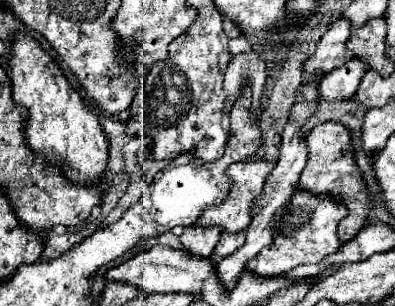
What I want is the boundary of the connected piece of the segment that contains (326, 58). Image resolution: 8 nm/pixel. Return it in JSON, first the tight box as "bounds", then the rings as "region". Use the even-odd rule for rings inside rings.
{"bounds":[304,17,352,81],"region":[[[340,17],[336,19],[330,29],[320,39],[320,45],[316,47],[316,53],[308,59],[308,65],[304,65],[306,79],[310,81],[314,73],[330,73],[332,69],[344,65],[348,59],[352,59],[352,51],[348,51],[346,43],[350,39],[350,21]]]}

